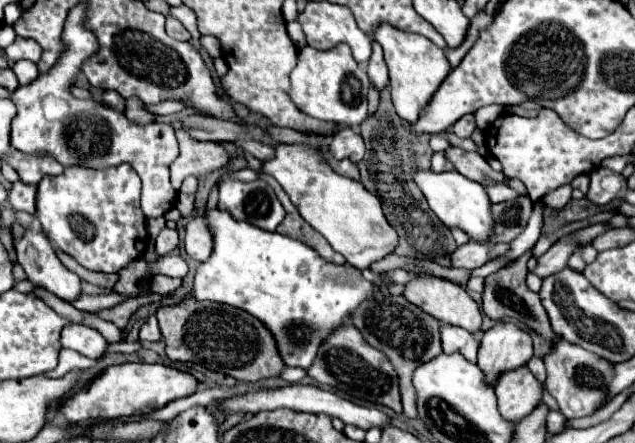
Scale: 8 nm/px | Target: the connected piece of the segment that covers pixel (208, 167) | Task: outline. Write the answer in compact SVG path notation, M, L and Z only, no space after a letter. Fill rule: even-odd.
M177 129L177 141L179 157L171 163L171 183L177 192L187 175L207 175L229 163L229 157L219 143L195 141L189 133L183 133L183 129Z

